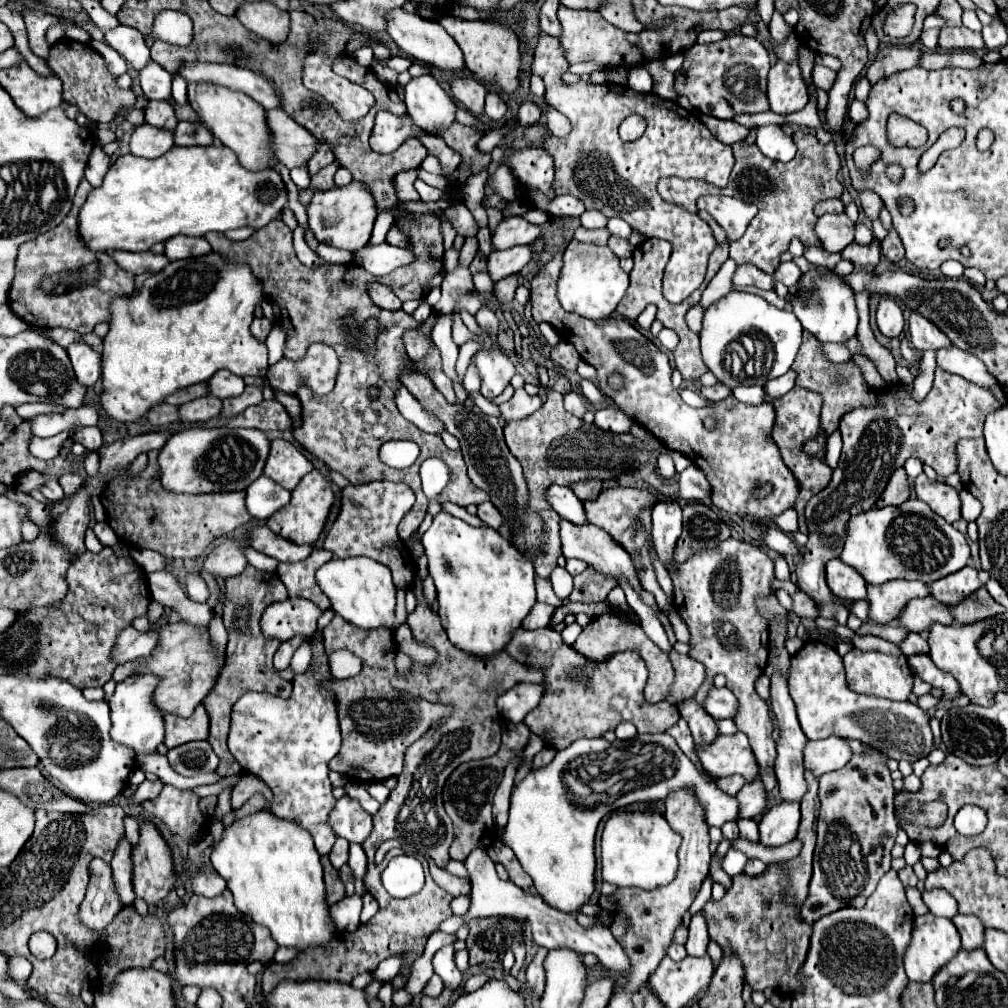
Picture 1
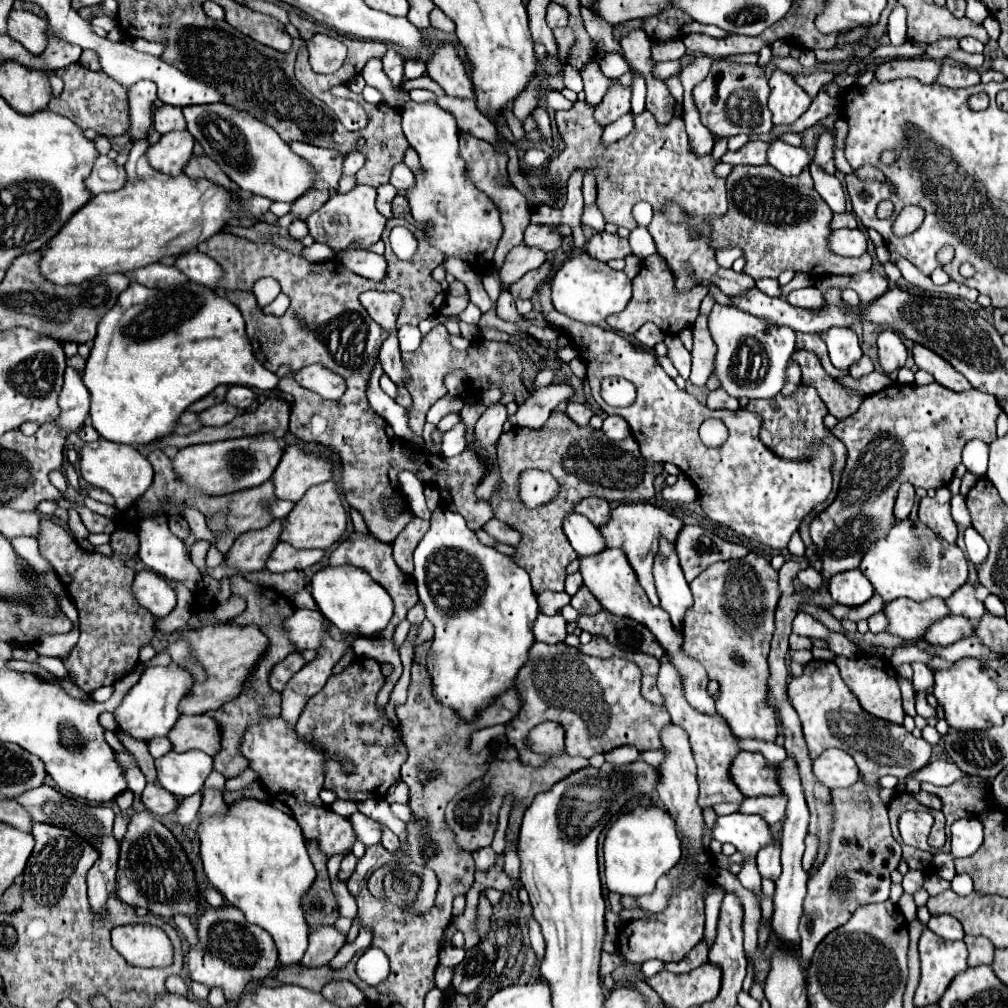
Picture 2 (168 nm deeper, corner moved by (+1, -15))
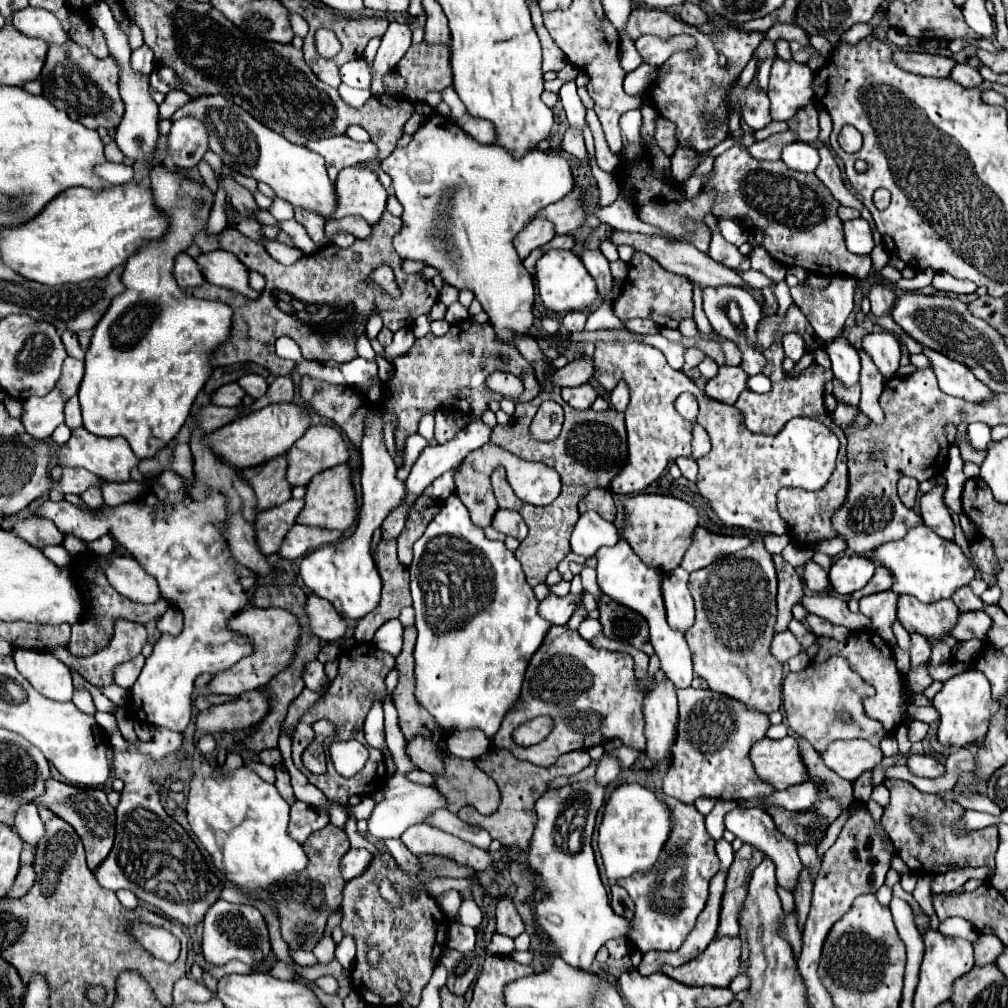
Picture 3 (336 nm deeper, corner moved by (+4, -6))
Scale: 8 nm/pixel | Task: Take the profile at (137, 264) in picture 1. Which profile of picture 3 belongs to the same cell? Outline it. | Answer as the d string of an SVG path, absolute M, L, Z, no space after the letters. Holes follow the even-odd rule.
M179 254L175 260L175 268L173 268L175 280L179 284L179 288L195 288L205 284L205 276L199 270L197 262L189 256L189 254Z

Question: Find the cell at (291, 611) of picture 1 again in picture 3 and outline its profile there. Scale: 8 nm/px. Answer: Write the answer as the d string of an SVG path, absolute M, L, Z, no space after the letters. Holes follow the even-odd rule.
M309 596L307 598L307 614L311 622L313 634L317 634L321 640L335 642L341 640L343 634L347 632L347 622L341 614L337 614L335 606L319 596Z

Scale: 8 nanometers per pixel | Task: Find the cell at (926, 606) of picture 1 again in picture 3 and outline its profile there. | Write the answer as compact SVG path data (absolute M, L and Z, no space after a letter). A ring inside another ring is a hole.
M983 610L981 612L963 612L963 614L959 614L959 622L951 630L951 636L955 636L959 642L965 642L971 638L981 640L991 626L993 626L993 620Z

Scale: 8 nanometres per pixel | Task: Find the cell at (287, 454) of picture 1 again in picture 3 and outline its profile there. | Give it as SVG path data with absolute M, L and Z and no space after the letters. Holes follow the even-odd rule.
M311 426L287 452L287 480L305 486L315 474L347 462L349 446L333 426Z

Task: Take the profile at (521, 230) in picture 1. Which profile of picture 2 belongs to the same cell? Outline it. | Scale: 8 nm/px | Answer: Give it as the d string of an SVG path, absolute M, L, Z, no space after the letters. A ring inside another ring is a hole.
M528 225L526 231L524 231L524 241L522 241L522 245L538 247L544 253L550 253L550 251L558 249L560 243L562 243L560 235L550 225Z

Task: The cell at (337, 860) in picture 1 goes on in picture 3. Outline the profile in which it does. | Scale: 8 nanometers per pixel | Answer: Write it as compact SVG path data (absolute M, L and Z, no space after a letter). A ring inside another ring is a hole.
M351 848L351 850L345 854L345 858L341 860L343 878L349 882L349 880L361 876L361 874L369 868L371 860L373 860L371 852L367 852L367 850L363 850L363 848Z

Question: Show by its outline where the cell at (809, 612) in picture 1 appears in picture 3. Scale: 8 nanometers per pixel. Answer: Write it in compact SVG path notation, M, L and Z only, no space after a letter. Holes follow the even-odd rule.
M877 566L875 574L873 574L873 578L867 582L867 586L865 586L863 590L855 592L851 598L859 600L859 598L863 598L863 596L869 596L869 594L877 594L877 592L889 590L891 586L893 586L893 574L891 574L891 570L885 568L885 566Z

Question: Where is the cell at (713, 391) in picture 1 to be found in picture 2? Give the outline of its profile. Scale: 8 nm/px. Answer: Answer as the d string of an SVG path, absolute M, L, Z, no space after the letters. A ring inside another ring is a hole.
M716 389L708 395L708 401L706 401L706 407L708 409L730 409L730 411L736 411L740 409L738 405L738 399L732 399L728 393L724 393L722 389Z

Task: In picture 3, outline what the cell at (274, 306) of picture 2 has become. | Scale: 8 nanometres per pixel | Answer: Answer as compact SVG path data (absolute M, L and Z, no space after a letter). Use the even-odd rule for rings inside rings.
M215 250L209 254L201 254L197 258L207 282L215 284L215 286L223 286L227 290L233 290L237 294L243 294L251 300L255 300L259 296L259 292L255 292L249 286L249 270L247 266L233 254L225 252L225 250Z

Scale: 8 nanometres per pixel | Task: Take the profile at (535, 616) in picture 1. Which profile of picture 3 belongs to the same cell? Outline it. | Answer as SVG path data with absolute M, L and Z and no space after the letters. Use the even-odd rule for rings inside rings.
M549 594L545 600L539 604L539 614L549 620L551 624L567 624L575 608L581 604L581 594L567 594L563 598Z

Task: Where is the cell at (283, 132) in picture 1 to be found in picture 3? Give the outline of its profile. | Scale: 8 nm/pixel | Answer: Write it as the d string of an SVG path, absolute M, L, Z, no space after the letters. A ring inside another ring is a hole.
M345 134L323 140L311 140L307 142L307 148L325 158L331 180L335 180L339 170L347 166L361 164L367 160L377 160L377 146L373 142L353 142Z

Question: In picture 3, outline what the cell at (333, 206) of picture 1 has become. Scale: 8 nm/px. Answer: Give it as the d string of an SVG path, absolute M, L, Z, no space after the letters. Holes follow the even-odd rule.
M359 166L343 168L335 188L339 198L335 220L341 220L343 216L363 216L369 224L379 222L385 212L387 190L373 170Z

